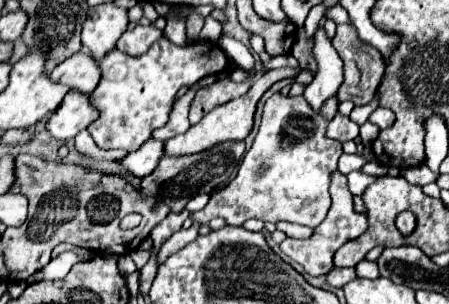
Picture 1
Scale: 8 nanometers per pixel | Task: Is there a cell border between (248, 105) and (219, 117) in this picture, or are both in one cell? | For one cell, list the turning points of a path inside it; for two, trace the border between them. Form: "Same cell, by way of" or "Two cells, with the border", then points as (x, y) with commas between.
Same cell, by way of (233, 116)

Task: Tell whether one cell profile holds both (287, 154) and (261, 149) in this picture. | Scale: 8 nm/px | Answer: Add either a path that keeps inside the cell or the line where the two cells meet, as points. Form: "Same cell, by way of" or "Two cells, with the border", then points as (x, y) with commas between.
Same cell, by way of (274, 151)

